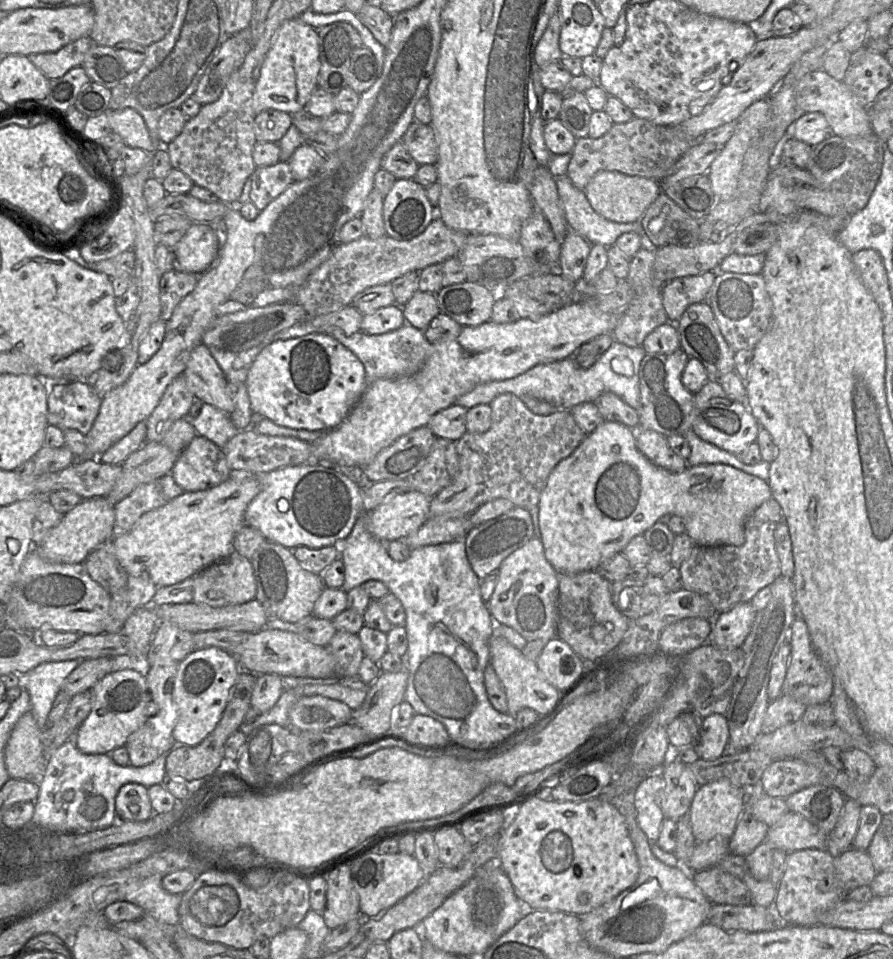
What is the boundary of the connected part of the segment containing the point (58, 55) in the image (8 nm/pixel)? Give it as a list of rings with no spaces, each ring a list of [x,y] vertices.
[[[84,36],[56,52],[30,54],[26,57],[49,80],[52,80],[62,77],[74,67],[81,66],[93,44],[90,36]]]

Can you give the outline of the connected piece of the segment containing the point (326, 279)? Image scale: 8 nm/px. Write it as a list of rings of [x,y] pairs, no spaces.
[[[437,216],[421,234],[411,239],[399,240],[387,235],[370,238],[364,234],[354,241],[338,243],[327,260],[294,291],[294,301],[281,303],[299,304],[304,307],[308,317],[313,318],[337,312],[350,306],[354,297],[369,287],[391,284],[410,272],[420,272],[427,266],[443,264],[457,256],[470,236],[470,233],[450,229]]]

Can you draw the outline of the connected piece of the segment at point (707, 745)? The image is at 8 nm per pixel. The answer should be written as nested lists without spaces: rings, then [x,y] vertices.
[[[712,714],[704,718],[695,745],[699,759],[711,761],[724,755],[728,738],[728,725],[724,715]]]

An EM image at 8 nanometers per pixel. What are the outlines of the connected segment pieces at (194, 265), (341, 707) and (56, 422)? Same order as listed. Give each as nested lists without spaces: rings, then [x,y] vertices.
[[[193,223],[173,247],[172,270],[200,276],[219,257],[221,243],[210,223]]]
[[[320,695],[302,696],[289,710],[289,723],[301,731],[322,731],[352,721],[352,710],[343,702]]]
[[[87,381],[54,382],[47,392],[48,424],[87,435],[101,404],[102,397]]]

